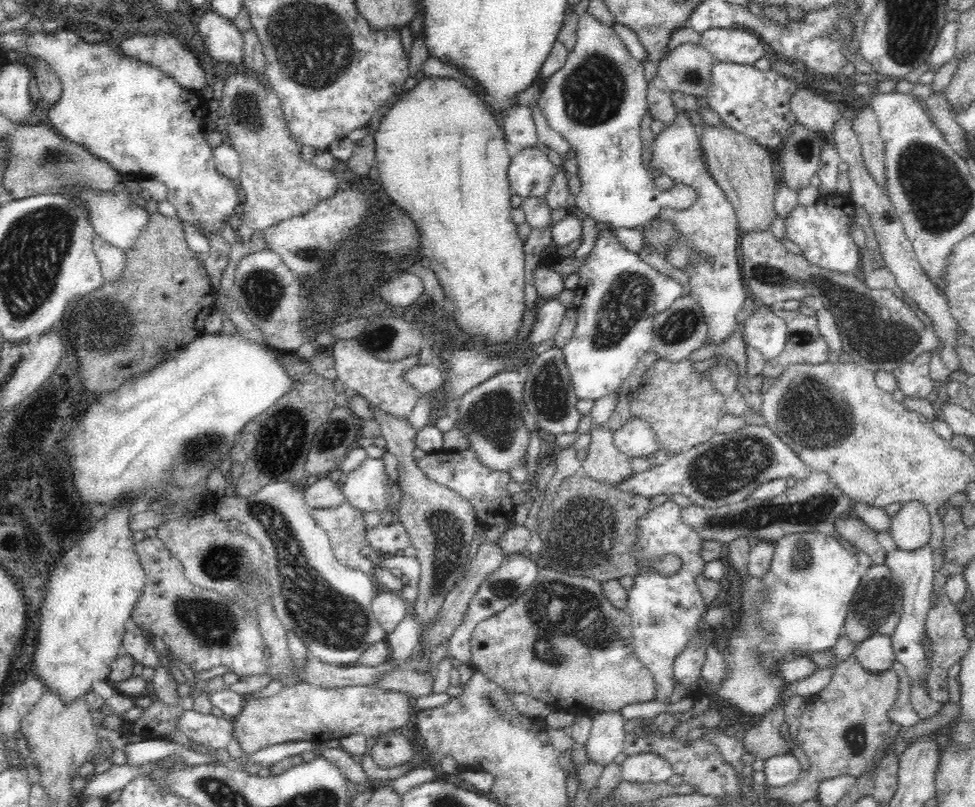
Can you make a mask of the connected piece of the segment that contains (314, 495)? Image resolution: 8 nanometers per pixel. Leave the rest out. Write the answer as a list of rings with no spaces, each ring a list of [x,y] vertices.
[[[328,475],[317,476],[303,484],[304,499],[311,509],[325,509],[345,504],[340,484],[334,483]]]

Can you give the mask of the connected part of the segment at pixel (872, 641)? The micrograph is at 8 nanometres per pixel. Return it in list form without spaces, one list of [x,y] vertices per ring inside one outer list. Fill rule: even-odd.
[[[872,635],[866,637],[852,653],[860,665],[870,673],[883,673],[891,668],[895,661],[895,654],[892,650],[891,637],[884,635]]]

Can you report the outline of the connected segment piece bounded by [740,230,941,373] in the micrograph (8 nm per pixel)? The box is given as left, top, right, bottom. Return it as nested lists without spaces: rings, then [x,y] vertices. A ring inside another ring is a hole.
[[[769,230],[743,233],[740,250],[743,281],[752,290],[751,298],[757,307],[778,307],[786,300],[801,301],[807,296],[820,298],[823,308],[830,310],[837,321],[846,358],[856,365],[874,373],[893,372],[902,363],[911,362],[922,353],[933,353],[941,346],[933,326],[926,326],[913,308],[896,298],[892,289],[872,289],[862,277],[820,268],[804,255],[788,251]]]

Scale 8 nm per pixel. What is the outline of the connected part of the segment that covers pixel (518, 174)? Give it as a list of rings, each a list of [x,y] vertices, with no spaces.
[[[530,146],[511,156],[508,167],[510,191],[522,199],[545,196],[556,172],[558,166],[550,162],[546,153]]]

